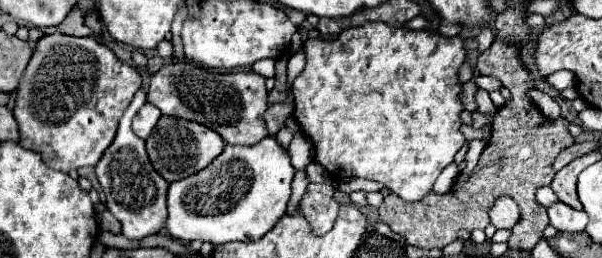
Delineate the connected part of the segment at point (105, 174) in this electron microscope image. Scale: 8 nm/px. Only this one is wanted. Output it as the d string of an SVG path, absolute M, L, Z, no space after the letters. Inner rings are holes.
M139 89L121 117L115 141L111 143L111 147L105 151L105 155L95 167L97 179L107 197L107 209L119 219L121 233L127 239L135 239L135 241L141 241L153 233L159 233L165 227L165 219L167 219L169 183L153 169L145 151L145 141L131 131L131 119L137 115L141 105L145 103L147 103L147 91Z

